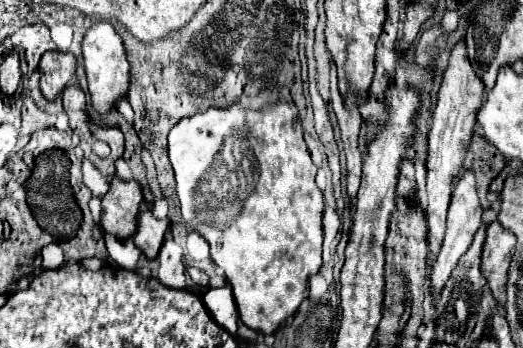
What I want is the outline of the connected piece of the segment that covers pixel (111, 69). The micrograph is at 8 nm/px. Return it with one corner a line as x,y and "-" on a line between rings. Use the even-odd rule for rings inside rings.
97,21
85,31
81,49
83,49
83,63
85,63
91,103
95,111
107,113
111,107
115,107
115,101
119,97
127,95
127,89
129,89
129,61
125,57
123,41
111,23

